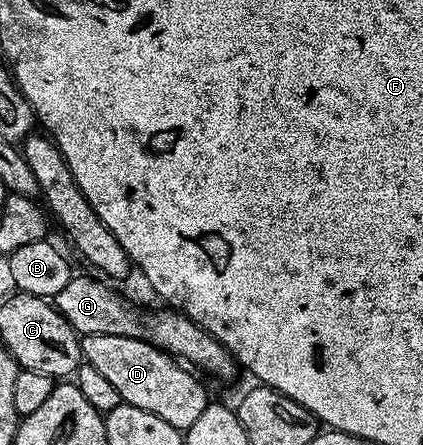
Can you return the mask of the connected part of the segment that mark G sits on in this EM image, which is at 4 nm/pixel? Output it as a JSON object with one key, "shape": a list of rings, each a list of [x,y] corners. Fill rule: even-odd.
{"shape":[[[75,274],[68,281],[68,285],[64,285],[64,289],[60,289],[60,293],[52,297],[54,308],[68,321],[68,325],[72,325],[72,329],[78,332],[79,336],[115,335],[142,339],[166,352],[167,355],[173,355],[175,359],[185,361],[199,372],[207,371],[214,379],[233,377],[234,371],[236,372],[234,356],[223,343],[216,341],[216,337],[209,335],[199,323],[193,323],[189,317],[177,309],[141,311],[140,308],[133,307],[120,292],[113,291],[109,287],[111,286],[109,282],[93,274],[90,275]]]}

